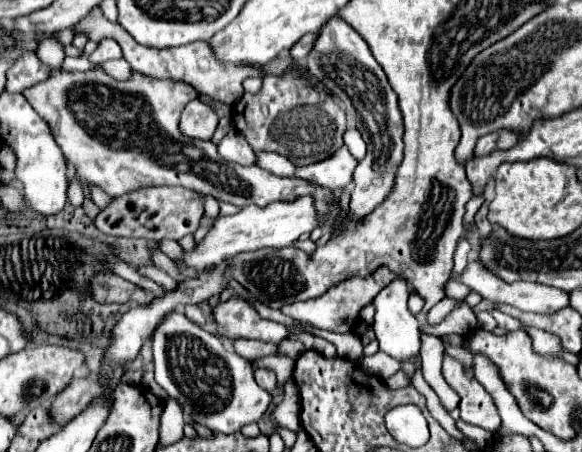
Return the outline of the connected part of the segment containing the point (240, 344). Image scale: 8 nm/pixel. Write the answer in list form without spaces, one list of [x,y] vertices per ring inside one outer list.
[[[246,338],[232,340],[232,346],[240,356],[246,356],[248,360],[270,356],[270,354],[278,352],[276,344],[266,344],[266,342],[258,342],[258,340],[246,340]]]

